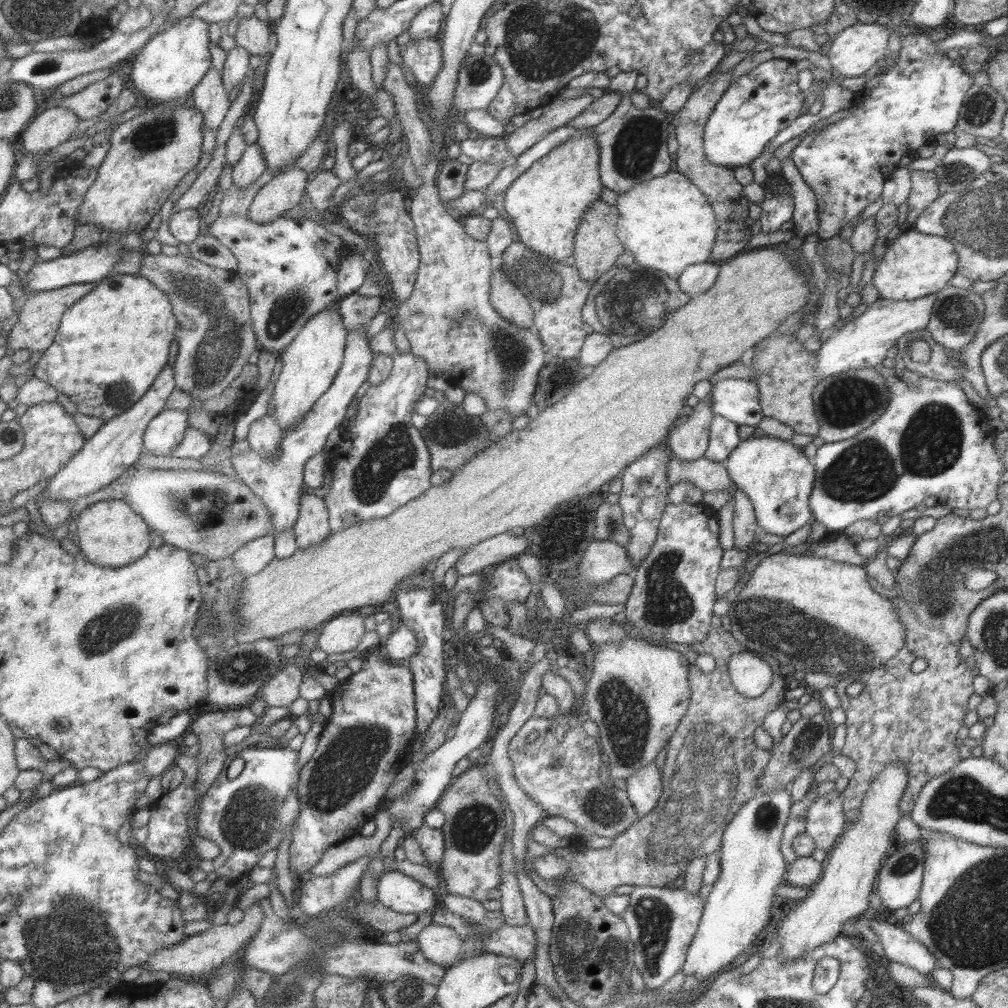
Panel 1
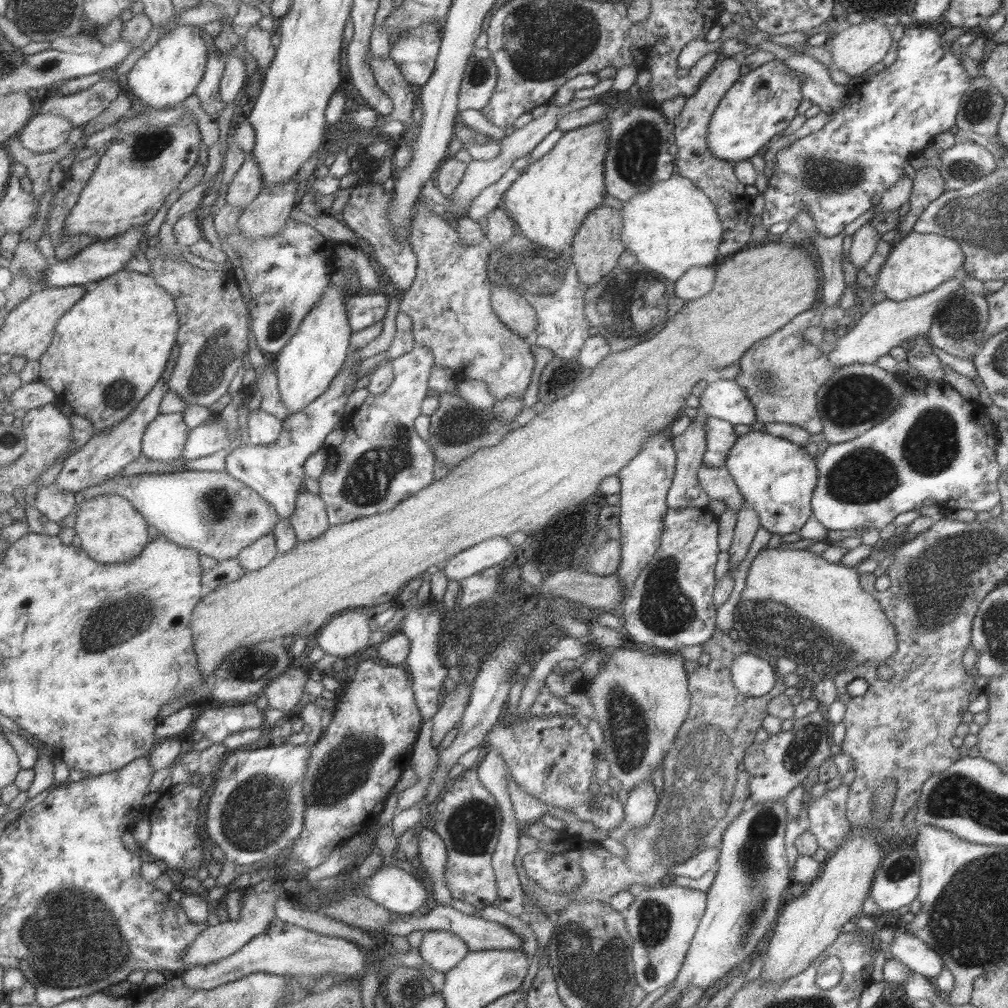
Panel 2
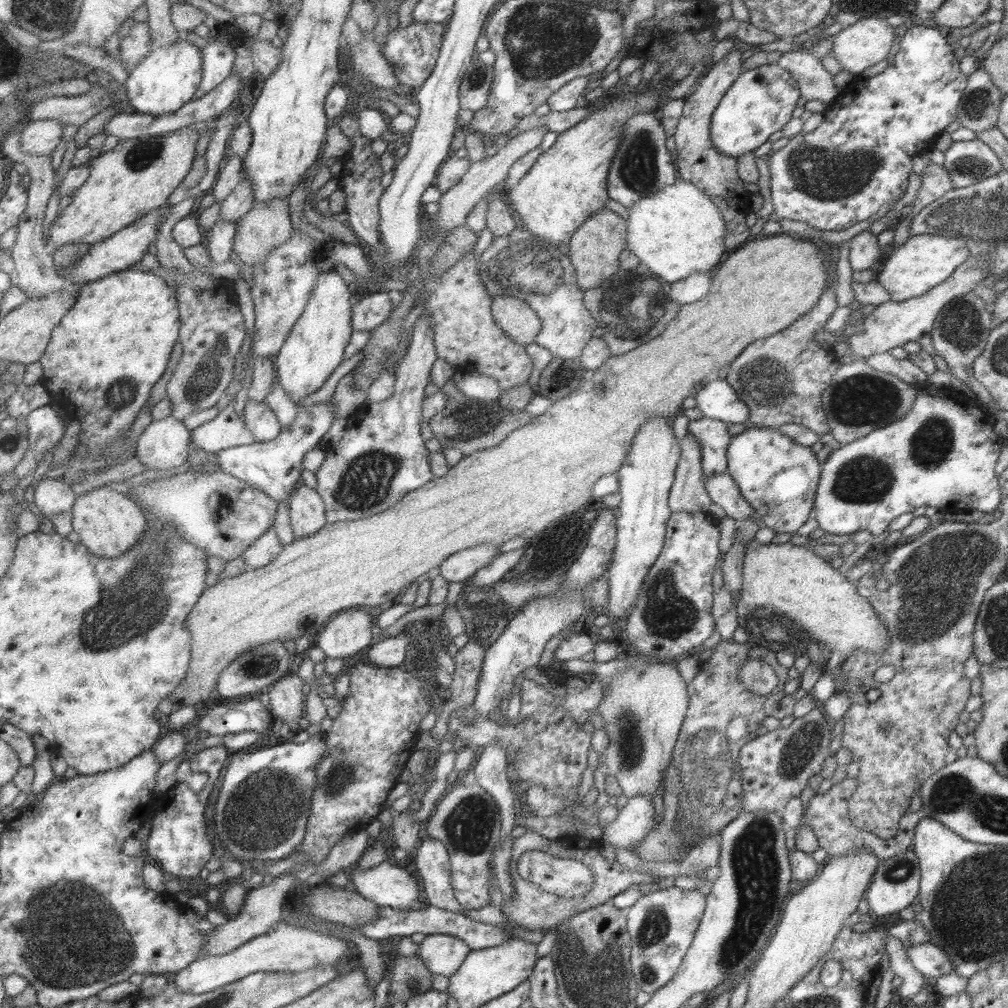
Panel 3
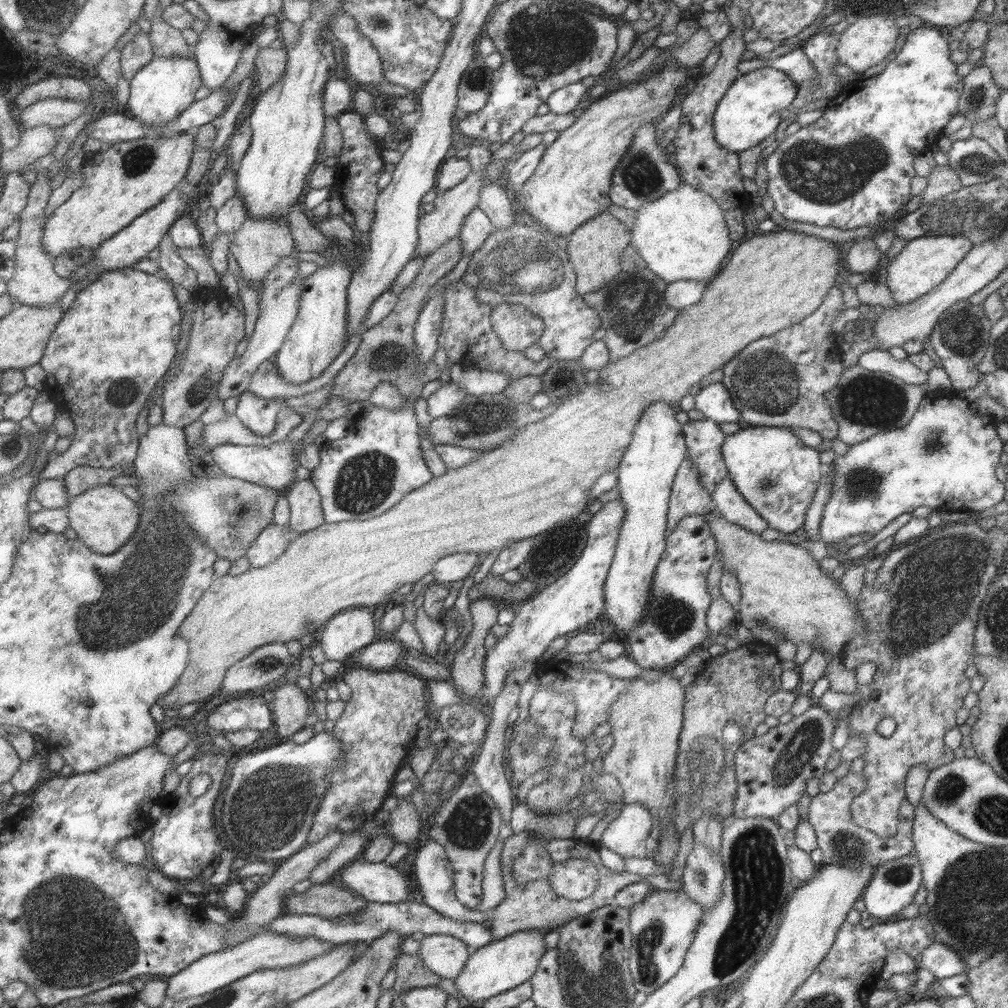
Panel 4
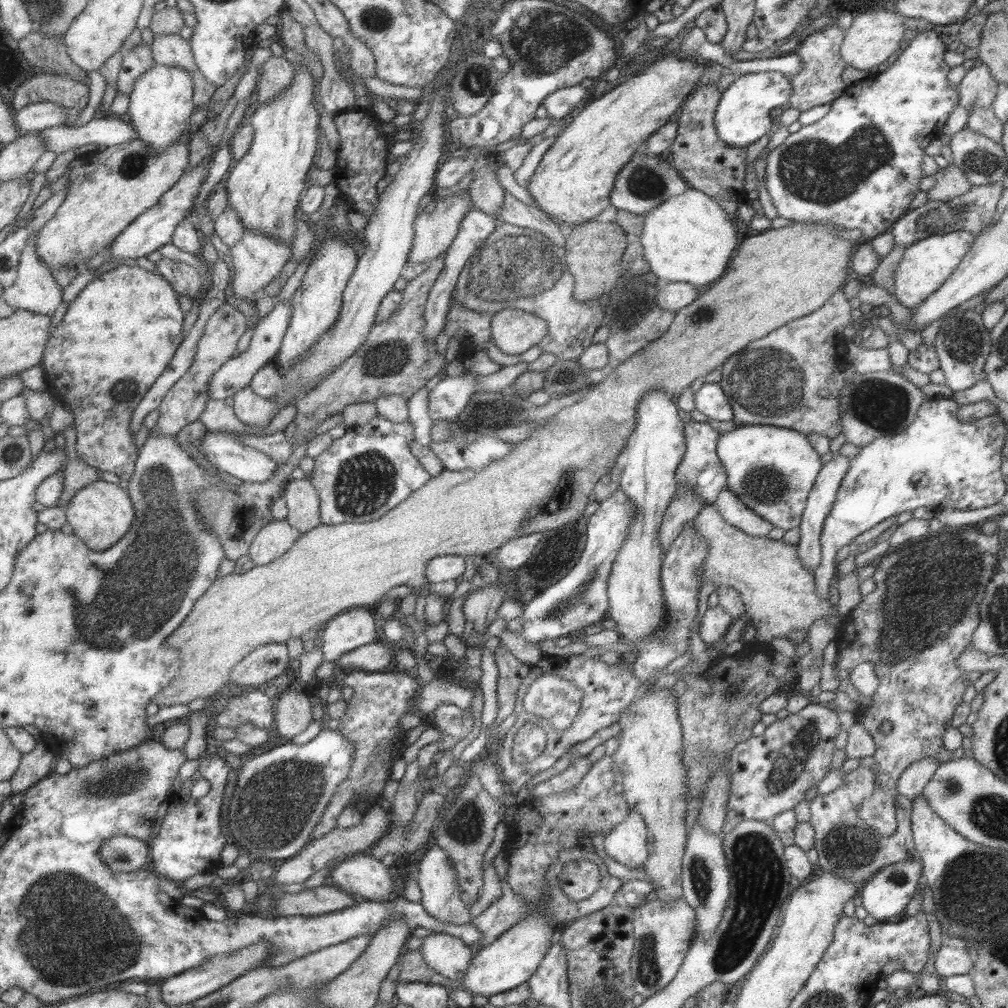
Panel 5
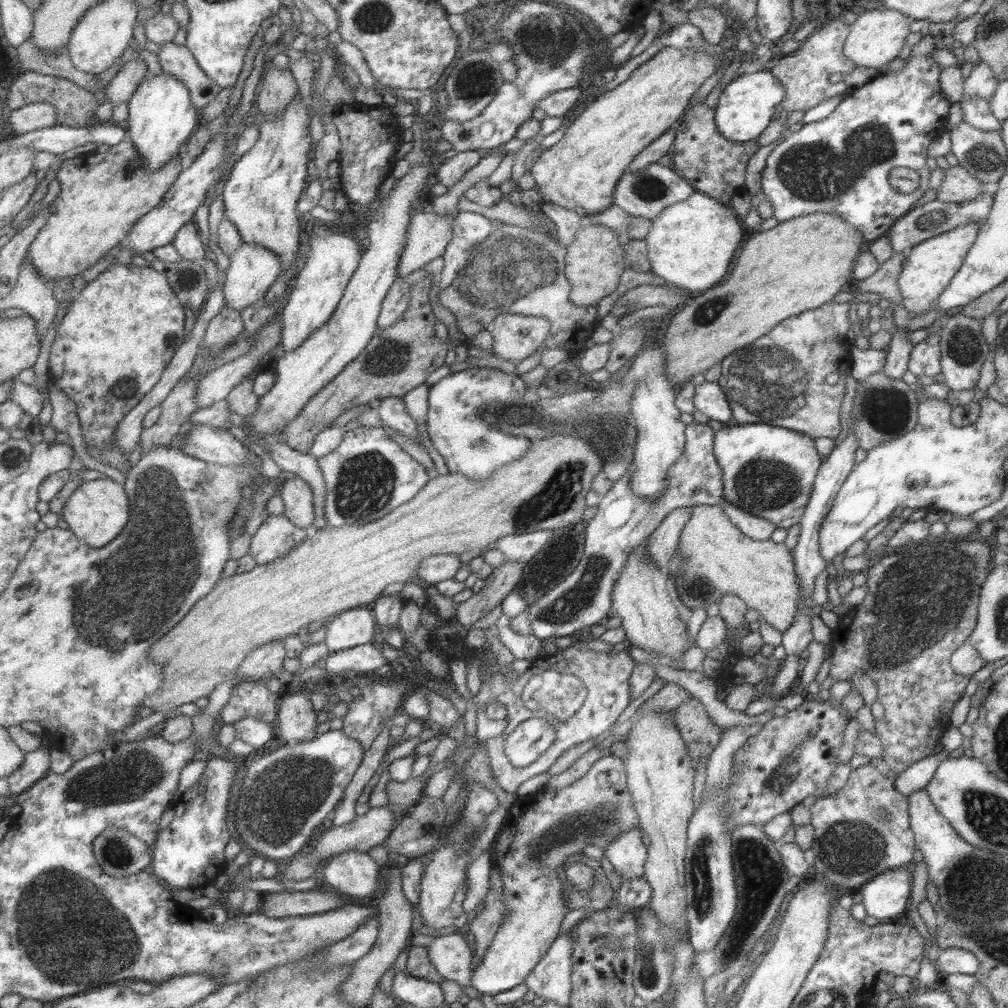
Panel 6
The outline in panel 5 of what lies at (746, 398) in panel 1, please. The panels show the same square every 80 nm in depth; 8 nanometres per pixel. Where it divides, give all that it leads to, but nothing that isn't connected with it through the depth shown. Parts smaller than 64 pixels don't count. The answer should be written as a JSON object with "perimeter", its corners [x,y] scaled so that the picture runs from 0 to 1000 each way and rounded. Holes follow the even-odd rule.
{"perimeter":[[[697,380],[697,383],[688,390],[688,406],[701,416],[715,419],[728,418],[722,394],[712,380]]]}

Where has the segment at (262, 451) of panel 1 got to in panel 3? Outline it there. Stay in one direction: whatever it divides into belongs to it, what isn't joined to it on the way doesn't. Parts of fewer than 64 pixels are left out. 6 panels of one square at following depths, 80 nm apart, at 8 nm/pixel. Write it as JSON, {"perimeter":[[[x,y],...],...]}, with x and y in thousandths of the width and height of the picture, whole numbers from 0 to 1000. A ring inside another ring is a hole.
{"perimeter":[[[247,396],[242,405],[244,423],[251,429],[255,438],[271,438],[279,432],[281,423],[273,409],[262,399]]]}

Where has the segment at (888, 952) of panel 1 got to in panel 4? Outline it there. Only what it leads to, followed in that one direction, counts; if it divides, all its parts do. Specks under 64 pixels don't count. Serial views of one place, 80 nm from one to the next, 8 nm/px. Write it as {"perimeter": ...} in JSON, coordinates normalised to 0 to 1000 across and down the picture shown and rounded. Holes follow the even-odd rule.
{"perimeter":[[[926,934],[914,945],[911,960],[924,964],[928,971],[939,970],[958,963],[957,953],[941,938]]]}

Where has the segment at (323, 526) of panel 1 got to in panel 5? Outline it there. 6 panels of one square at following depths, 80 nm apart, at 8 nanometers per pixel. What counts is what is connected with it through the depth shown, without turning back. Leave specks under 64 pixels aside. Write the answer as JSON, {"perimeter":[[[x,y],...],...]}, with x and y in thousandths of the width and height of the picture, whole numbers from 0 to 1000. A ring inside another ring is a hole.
{"perimeter":[[[288,474],[282,482],[282,493],[287,522],[303,529],[318,520],[316,490],[307,474]]]}

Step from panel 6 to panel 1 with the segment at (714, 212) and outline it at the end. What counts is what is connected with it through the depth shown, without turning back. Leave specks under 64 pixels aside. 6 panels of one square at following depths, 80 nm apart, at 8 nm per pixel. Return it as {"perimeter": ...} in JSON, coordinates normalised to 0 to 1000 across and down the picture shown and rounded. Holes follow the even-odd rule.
{"perimeter":[[[664,169],[658,175],[651,175],[638,181],[613,194],[610,204],[613,208],[612,236],[619,244],[619,248],[628,252],[630,261],[640,266],[655,268],[664,276],[671,277],[681,264],[704,259],[712,222],[699,194],[676,172]]]}

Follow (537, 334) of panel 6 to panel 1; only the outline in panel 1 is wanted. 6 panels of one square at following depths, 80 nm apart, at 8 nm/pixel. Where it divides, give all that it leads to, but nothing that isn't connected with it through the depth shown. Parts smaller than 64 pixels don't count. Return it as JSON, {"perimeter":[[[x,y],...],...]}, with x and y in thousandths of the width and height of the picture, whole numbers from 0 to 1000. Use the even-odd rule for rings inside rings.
{"perimeter":[[[494,267],[489,268],[486,276],[485,298],[503,319],[515,325],[527,325],[530,310],[524,295]]]}

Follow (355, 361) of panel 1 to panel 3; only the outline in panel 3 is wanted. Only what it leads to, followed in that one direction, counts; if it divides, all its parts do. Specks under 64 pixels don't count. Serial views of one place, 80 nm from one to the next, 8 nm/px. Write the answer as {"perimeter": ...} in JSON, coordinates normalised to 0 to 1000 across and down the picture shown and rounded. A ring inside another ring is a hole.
{"perimeter":[[[328,393],[323,399],[313,403],[299,403],[295,407],[293,418],[280,426],[274,437],[255,438],[251,441],[231,442],[217,448],[219,466],[267,489],[276,499],[285,499],[286,494],[299,479],[299,468],[303,450],[319,438],[319,433],[333,415],[330,410]]]}

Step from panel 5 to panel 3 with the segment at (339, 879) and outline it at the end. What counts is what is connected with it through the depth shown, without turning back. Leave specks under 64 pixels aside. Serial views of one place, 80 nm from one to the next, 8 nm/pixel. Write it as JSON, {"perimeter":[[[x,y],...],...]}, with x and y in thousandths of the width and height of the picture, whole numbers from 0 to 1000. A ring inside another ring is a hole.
{"perimeter":[[[380,854],[364,863],[352,861],[348,865],[346,881],[375,900],[404,903],[416,898],[417,877],[414,871],[390,854]]]}

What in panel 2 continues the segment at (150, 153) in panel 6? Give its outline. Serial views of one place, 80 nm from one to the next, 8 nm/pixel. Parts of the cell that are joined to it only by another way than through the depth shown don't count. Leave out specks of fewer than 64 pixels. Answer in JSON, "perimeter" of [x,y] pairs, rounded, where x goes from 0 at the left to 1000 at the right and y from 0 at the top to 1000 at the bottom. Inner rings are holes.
{"perimeter":[[[177,26],[146,51],[122,77],[123,87],[147,106],[162,109],[184,101],[193,93],[205,69],[207,46],[199,38],[200,26]]]}

